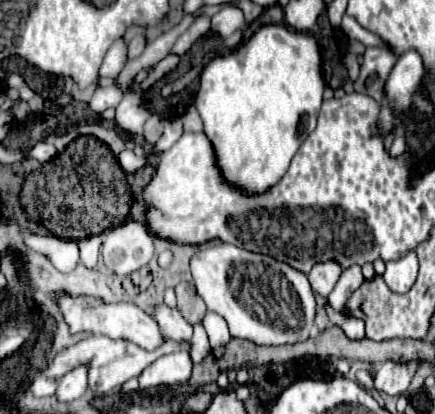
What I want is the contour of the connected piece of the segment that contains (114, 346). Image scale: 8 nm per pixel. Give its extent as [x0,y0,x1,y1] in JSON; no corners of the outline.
[39,335,189,395]

